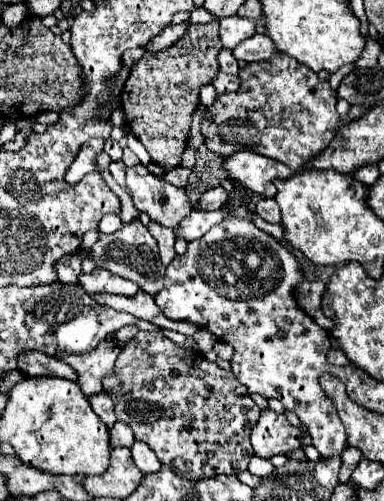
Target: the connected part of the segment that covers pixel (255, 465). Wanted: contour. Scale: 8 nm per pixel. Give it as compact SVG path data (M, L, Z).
M252 457L250 459L250 463L248 463L248 471L252 473L252 475L258 475L258 477L264 477L264 475L270 475L272 471L274 471L274 465L270 463L270 461L266 461L266 459L260 459L260 457Z

